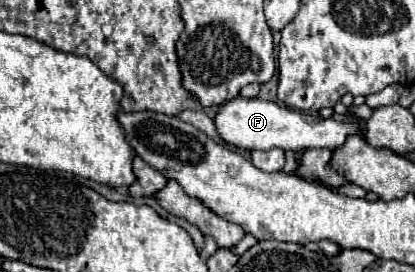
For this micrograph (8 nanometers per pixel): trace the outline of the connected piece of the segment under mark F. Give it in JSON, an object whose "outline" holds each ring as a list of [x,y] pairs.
{"outline":[[[241,95],[223,101],[215,113],[215,129],[219,137],[235,145],[239,149],[247,151],[269,151],[269,149],[285,149],[285,151],[297,151],[297,149],[311,149],[311,147],[327,147],[337,149],[345,143],[347,135],[359,133],[357,123],[339,123],[335,119],[323,119],[313,117],[309,113],[301,113],[295,109],[287,109],[283,105],[277,105],[273,101],[261,101],[261,99],[245,99]]]}

